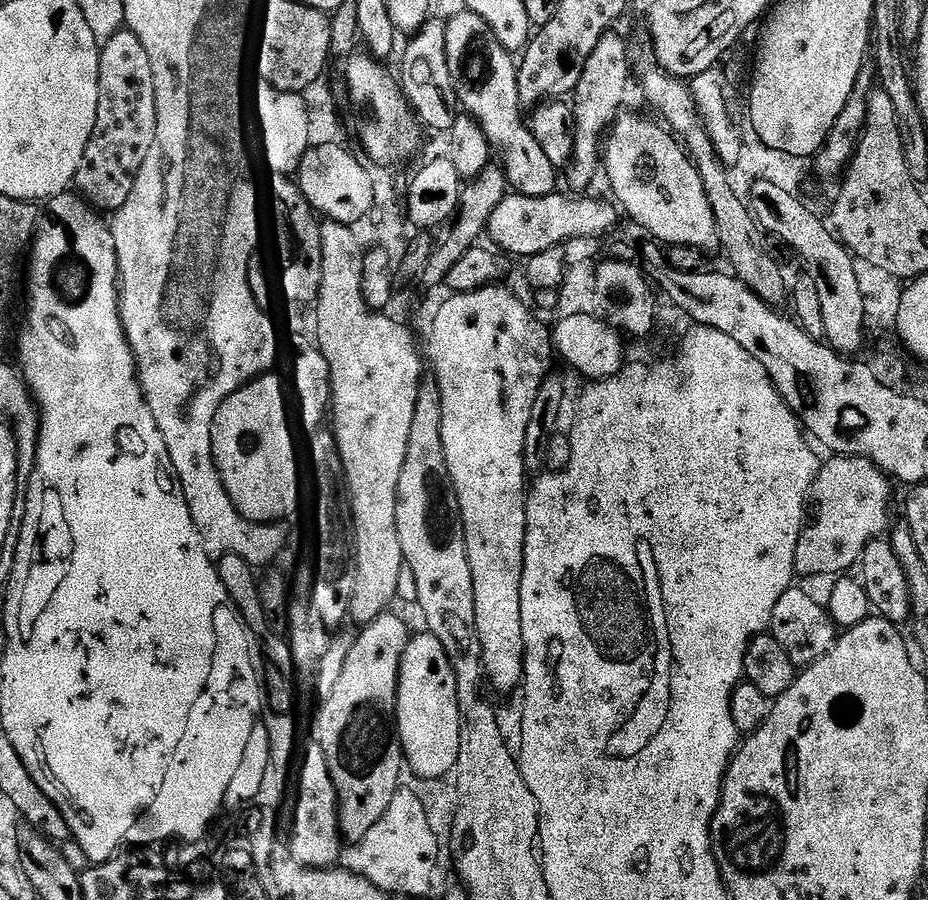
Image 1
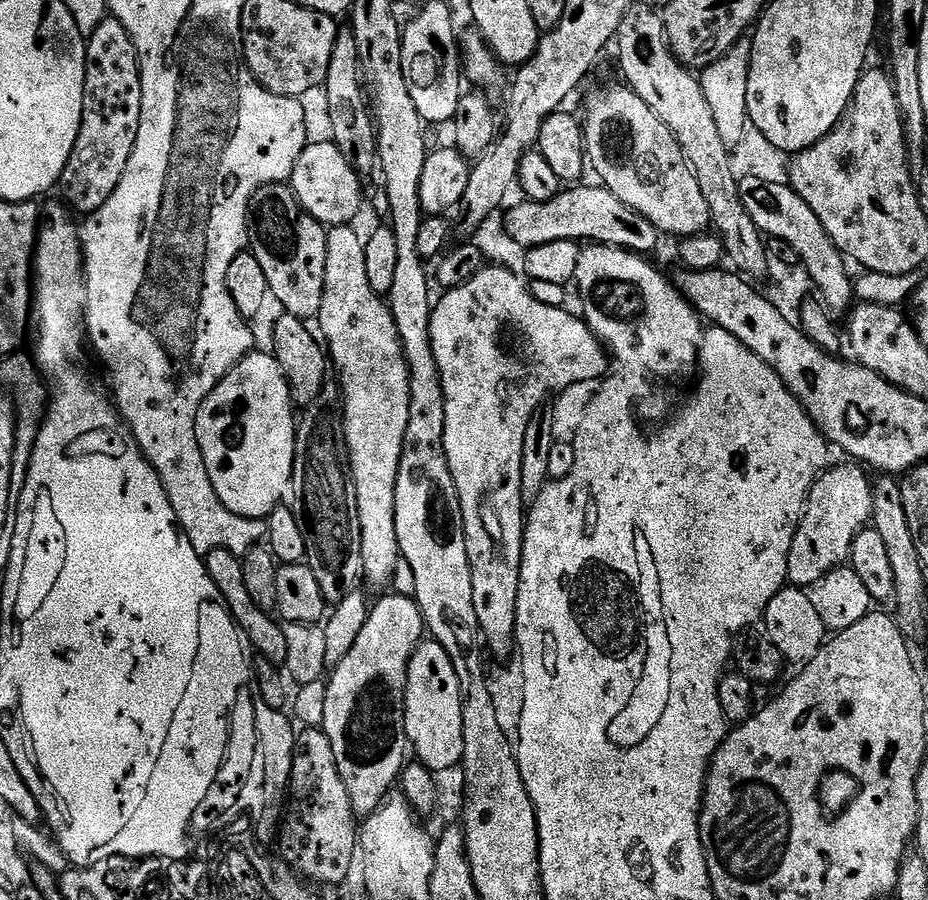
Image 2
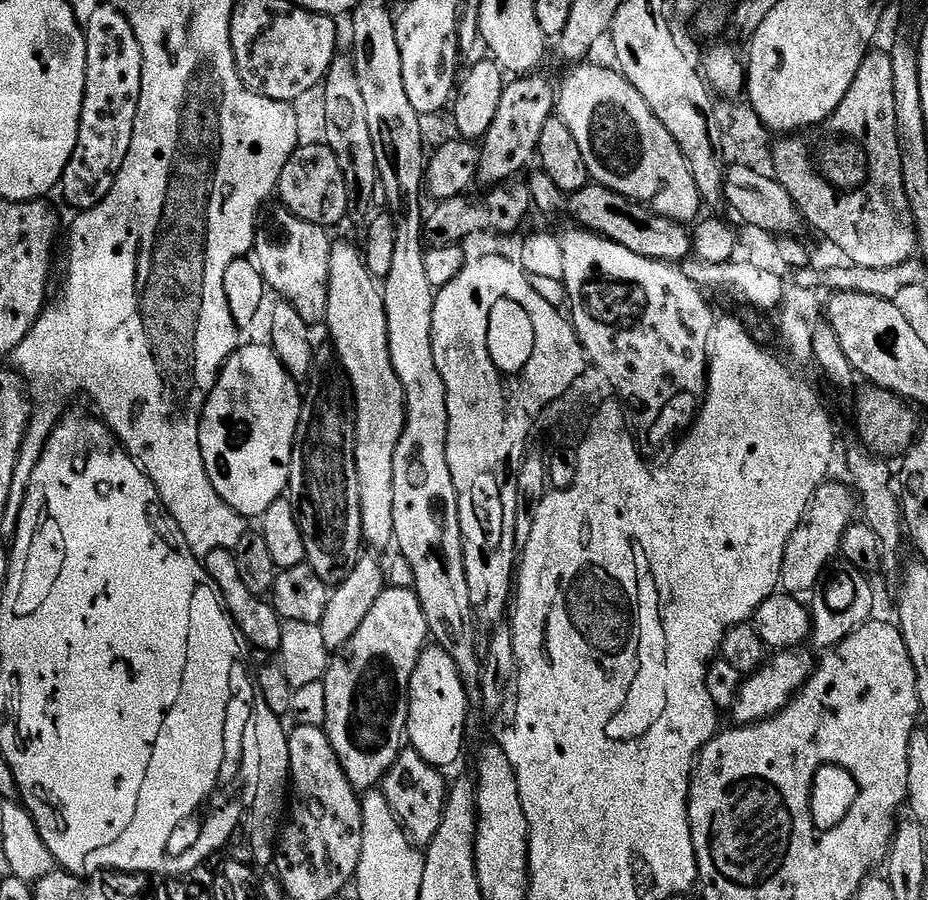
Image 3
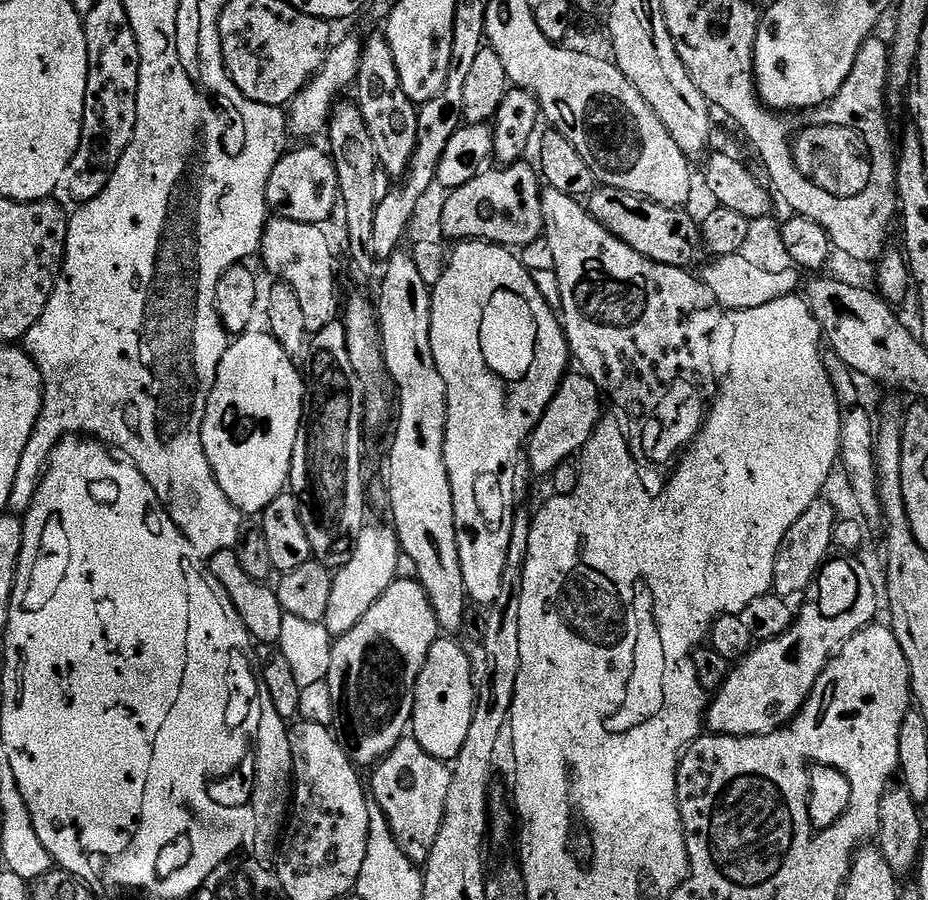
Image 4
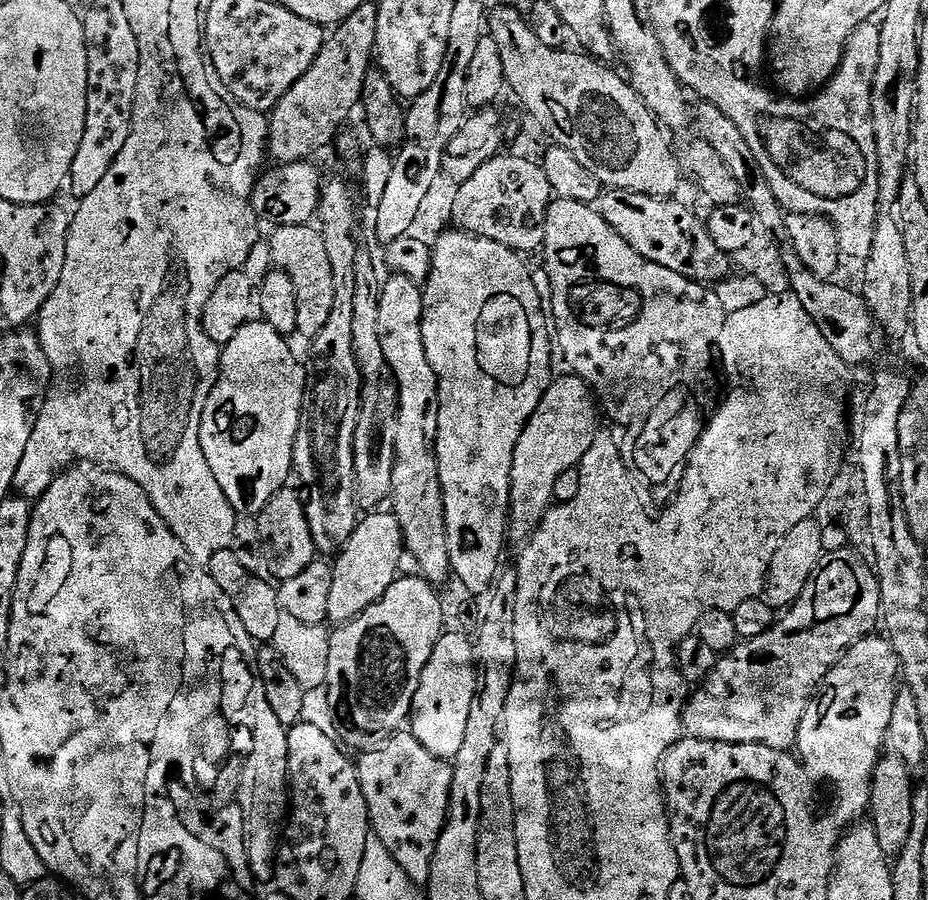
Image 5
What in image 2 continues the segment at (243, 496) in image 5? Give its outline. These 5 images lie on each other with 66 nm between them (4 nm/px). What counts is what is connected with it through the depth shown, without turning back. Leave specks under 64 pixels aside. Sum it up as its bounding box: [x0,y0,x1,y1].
[196,350,297,520]

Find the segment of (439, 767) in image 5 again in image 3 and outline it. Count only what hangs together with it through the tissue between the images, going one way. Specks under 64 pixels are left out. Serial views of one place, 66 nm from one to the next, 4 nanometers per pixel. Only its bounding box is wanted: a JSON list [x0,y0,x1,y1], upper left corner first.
[382,746,449,846]

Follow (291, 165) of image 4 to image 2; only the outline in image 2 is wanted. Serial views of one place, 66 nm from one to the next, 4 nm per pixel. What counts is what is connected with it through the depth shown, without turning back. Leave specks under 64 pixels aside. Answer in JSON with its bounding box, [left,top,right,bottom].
[290,142,364,225]

